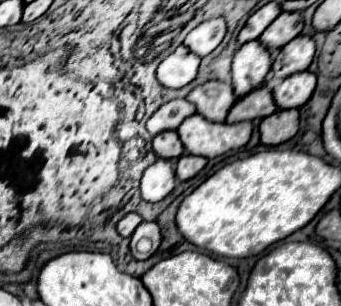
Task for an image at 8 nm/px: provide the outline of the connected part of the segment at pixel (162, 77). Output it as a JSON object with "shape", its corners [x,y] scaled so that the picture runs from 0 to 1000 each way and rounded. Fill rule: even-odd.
{"shape":[[[537,144],[519,150],[507,176],[496,176],[460,222],[460,261],[484,288],[531,288],[572,261],[578,222],[589,190],[566,170],[554,170]]]}

